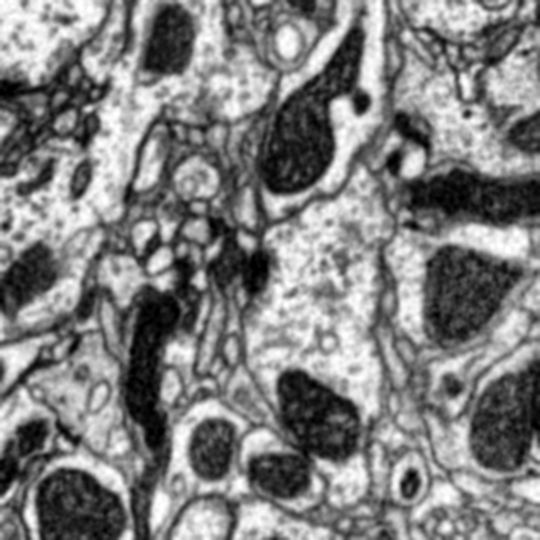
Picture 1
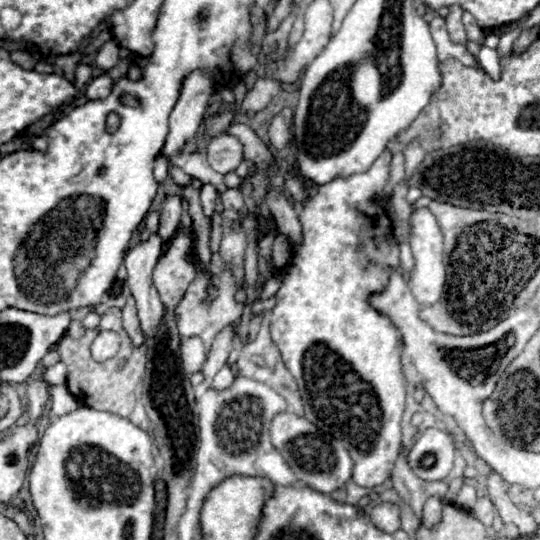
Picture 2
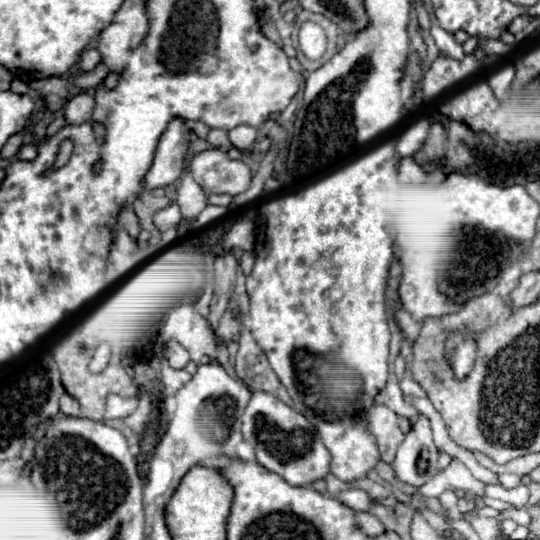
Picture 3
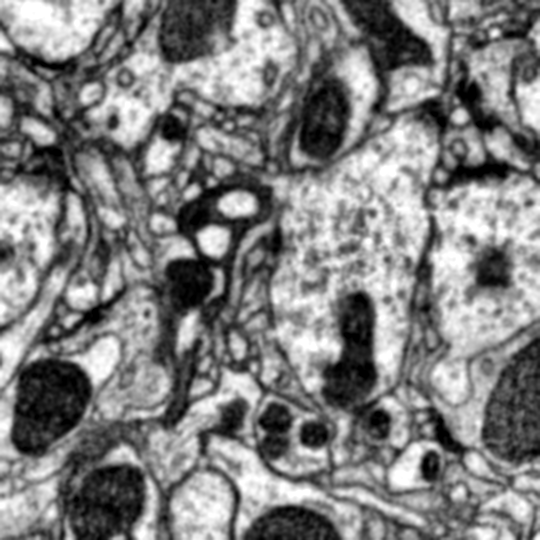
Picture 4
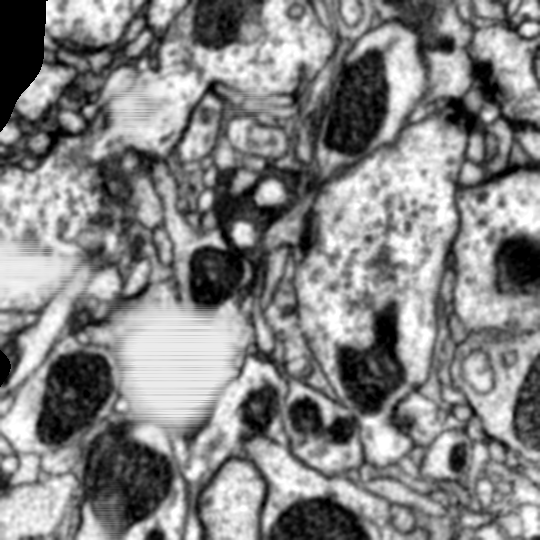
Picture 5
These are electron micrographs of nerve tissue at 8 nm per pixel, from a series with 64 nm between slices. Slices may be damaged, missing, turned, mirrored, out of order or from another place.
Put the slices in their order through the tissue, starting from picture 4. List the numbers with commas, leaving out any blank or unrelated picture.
4, 5, 3, 1, 2

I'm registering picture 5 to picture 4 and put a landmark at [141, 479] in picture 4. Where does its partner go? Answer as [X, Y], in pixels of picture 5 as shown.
[167, 468]

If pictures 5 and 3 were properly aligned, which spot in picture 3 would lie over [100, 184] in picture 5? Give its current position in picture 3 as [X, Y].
[62, 217]

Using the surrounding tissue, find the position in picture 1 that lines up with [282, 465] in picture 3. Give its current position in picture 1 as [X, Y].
[273, 493]

